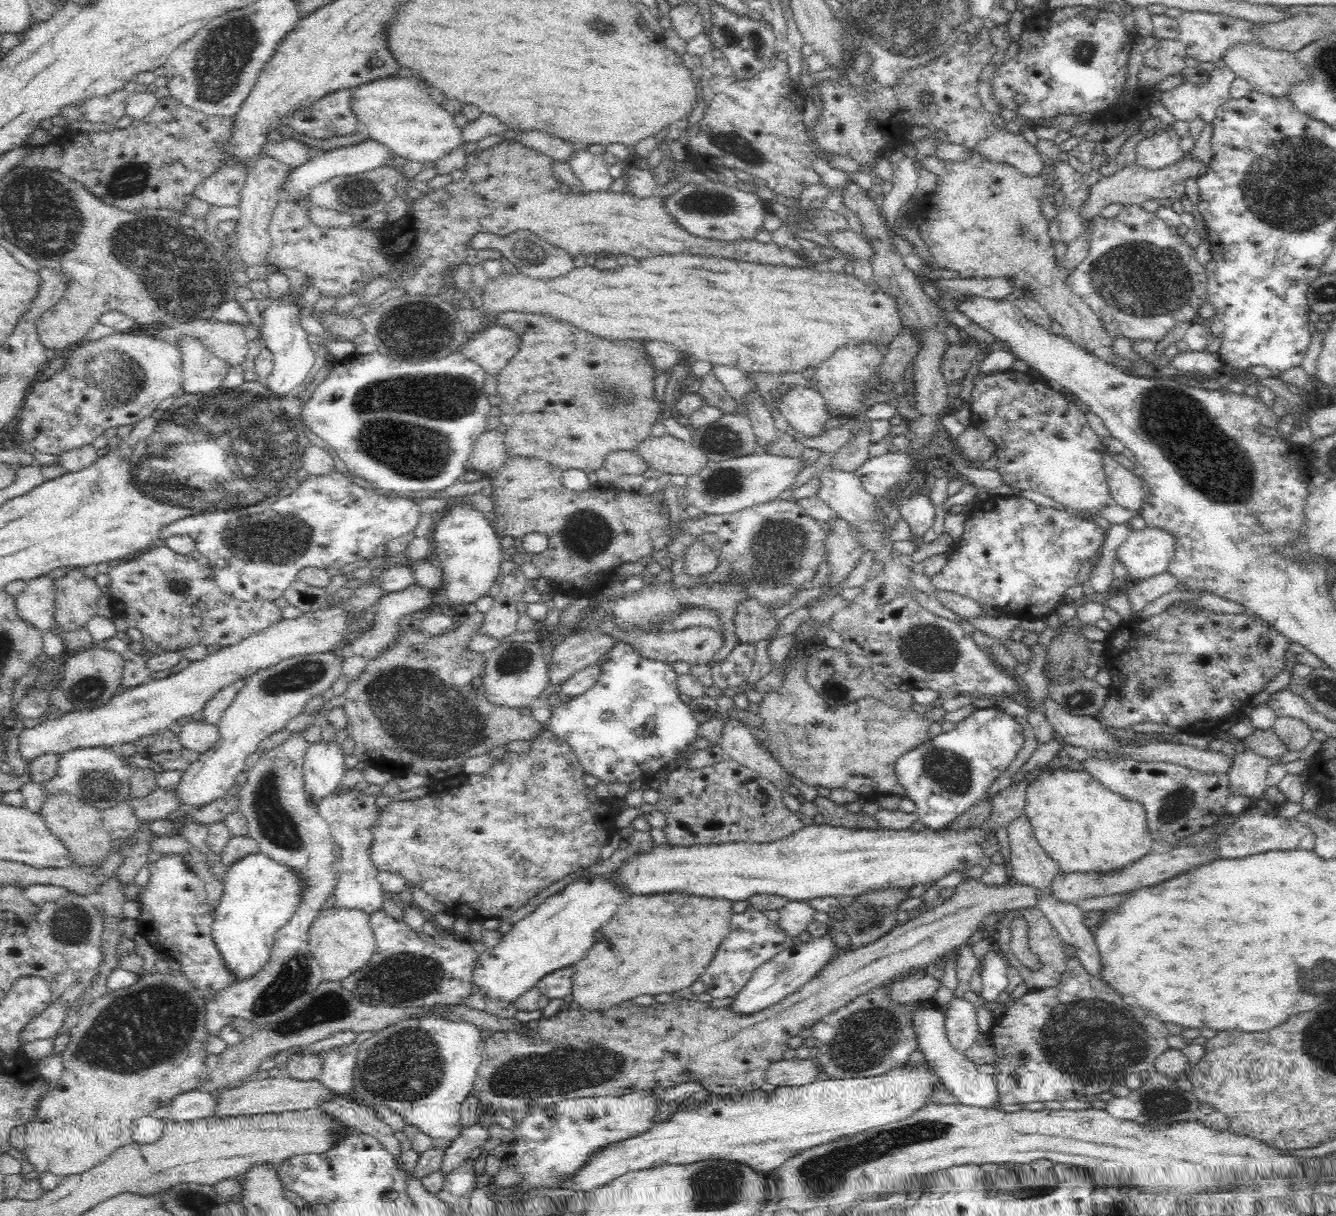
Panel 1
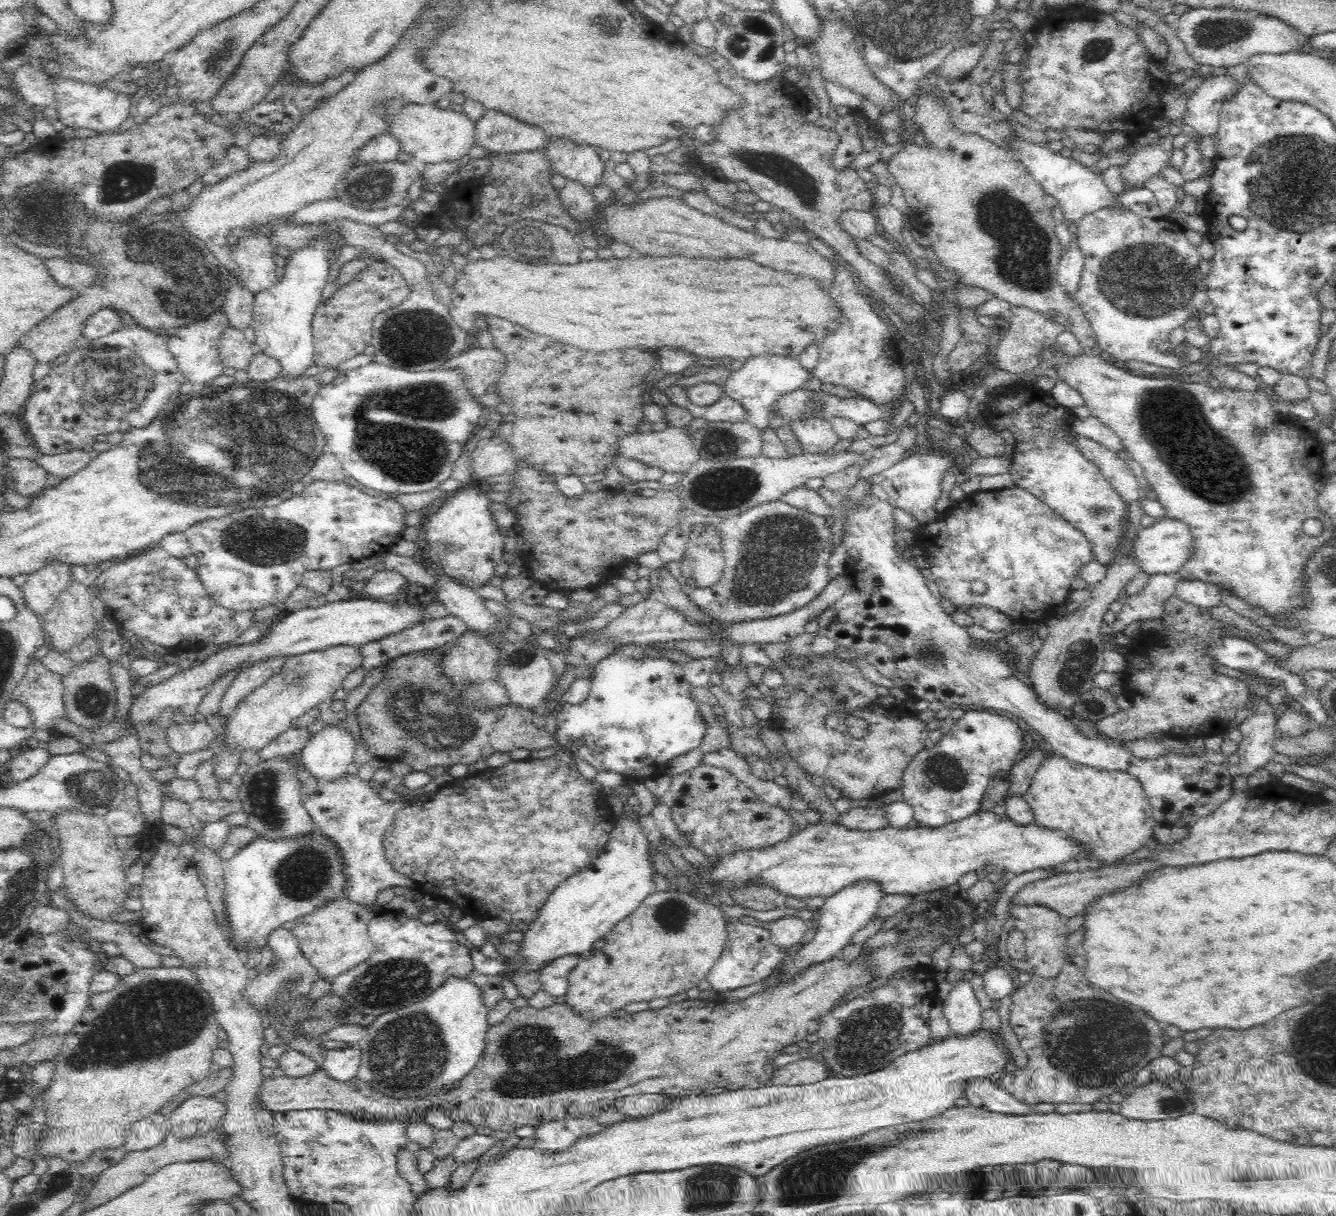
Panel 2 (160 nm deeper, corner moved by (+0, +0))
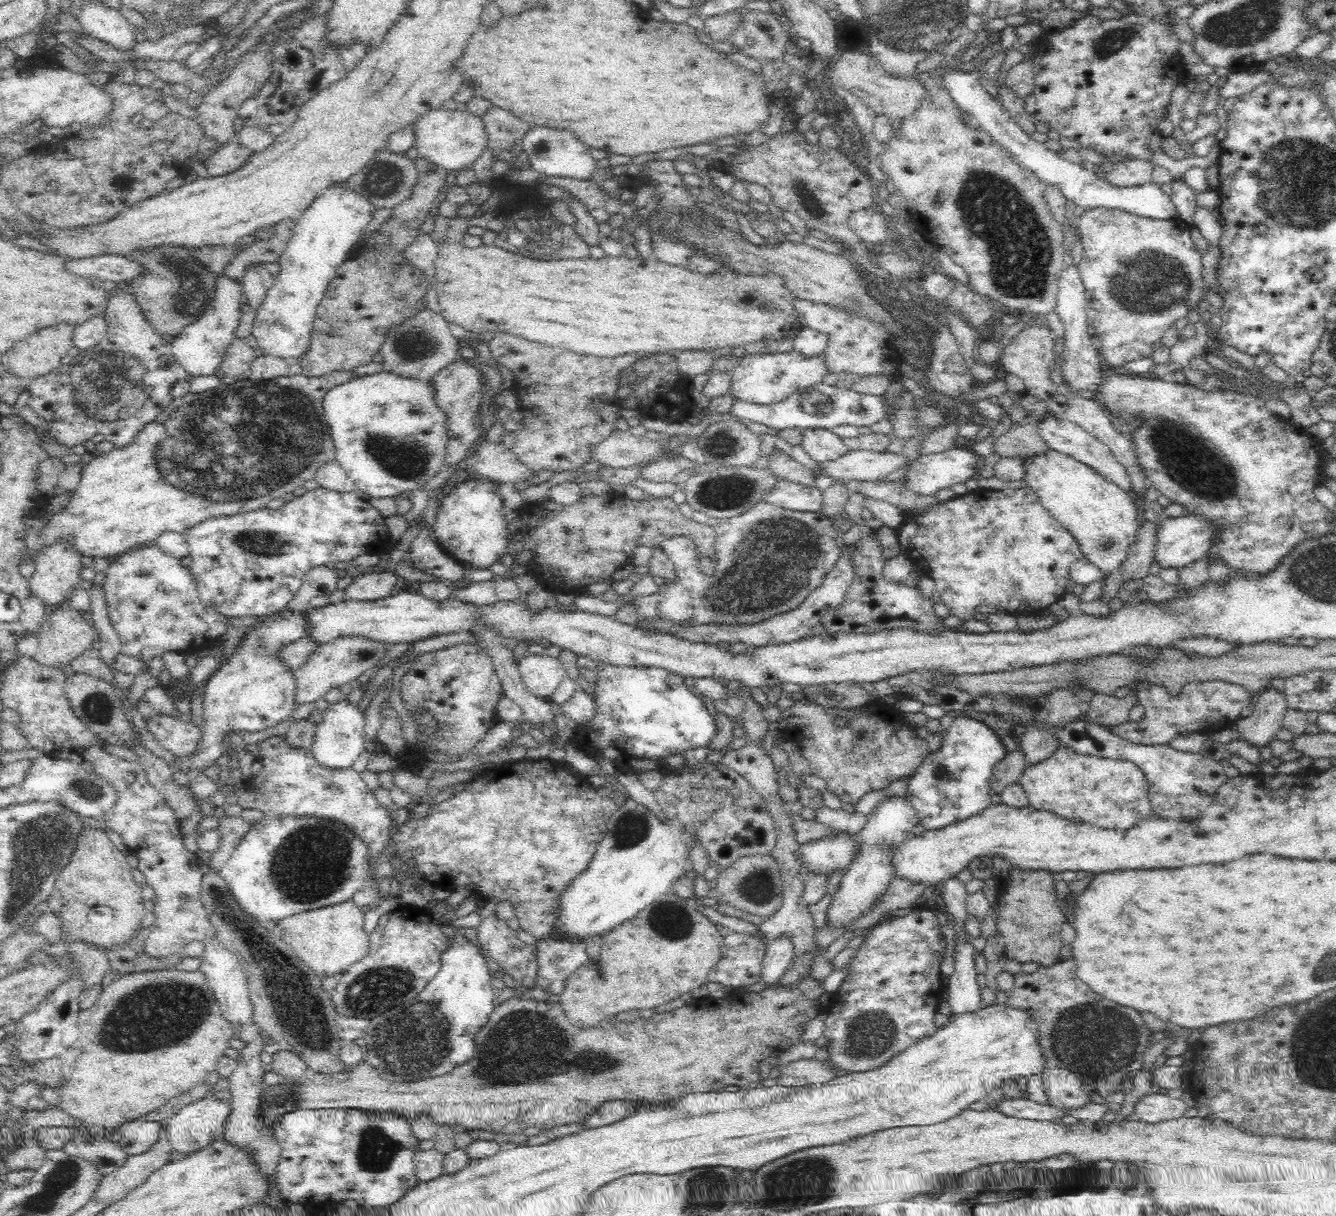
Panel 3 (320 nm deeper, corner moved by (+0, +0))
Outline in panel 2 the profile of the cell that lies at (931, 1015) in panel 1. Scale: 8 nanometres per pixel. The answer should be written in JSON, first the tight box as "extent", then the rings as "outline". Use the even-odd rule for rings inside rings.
{"extent":[965,1078,1036,1116],"outline":[[[989,1078],[974,1079],[965,1088],[965,1096],[972,1106],[988,1112],[1014,1116],[1036,1113],[1030,1104],[1016,1100],[1000,1083]]]}

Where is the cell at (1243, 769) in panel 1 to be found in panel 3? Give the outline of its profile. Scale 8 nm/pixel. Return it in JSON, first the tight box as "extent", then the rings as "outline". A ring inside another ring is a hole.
{"extent":[1231,687,1290,748],"outline":[[[1272,687],[1256,693],[1253,706],[1254,712],[1236,721],[1231,728],[1240,732],[1243,741],[1260,748],[1269,745],[1272,736],[1282,730],[1284,715],[1290,708],[1284,692]]]}

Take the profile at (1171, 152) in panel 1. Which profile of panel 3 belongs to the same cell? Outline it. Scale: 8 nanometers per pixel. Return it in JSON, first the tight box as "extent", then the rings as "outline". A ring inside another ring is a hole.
{"extent":[1103,159,1153,187],"outline":[[[1140,159],[1127,160],[1113,165],[1113,169],[1103,178],[1116,187],[1135,187],[1149,182],[1152,174],[1153,162]]]}

